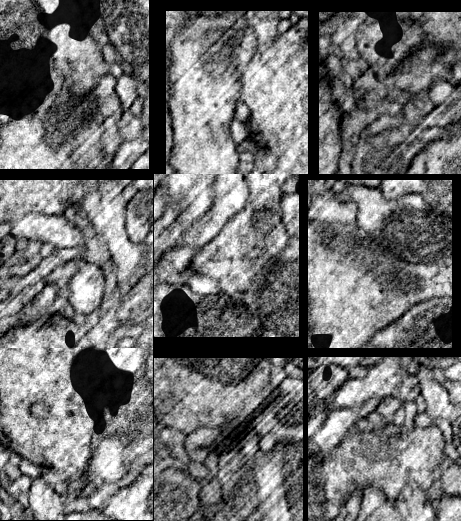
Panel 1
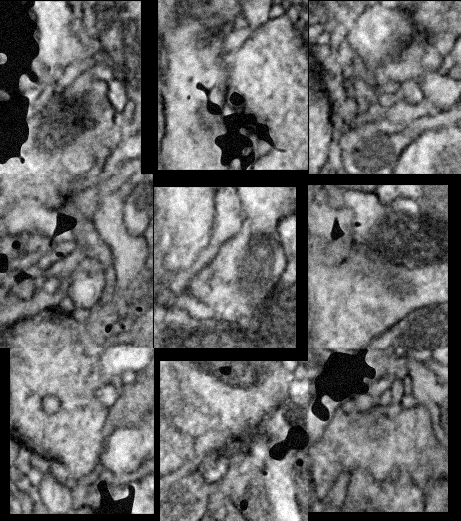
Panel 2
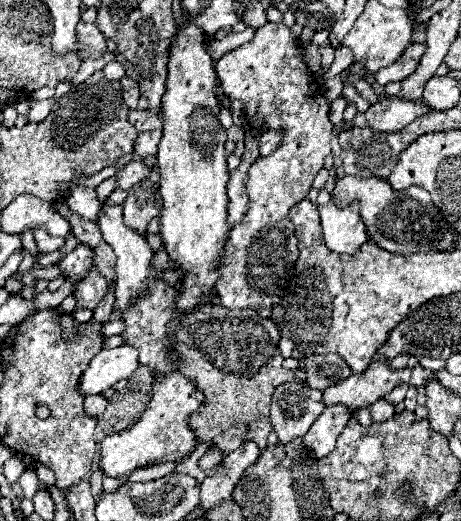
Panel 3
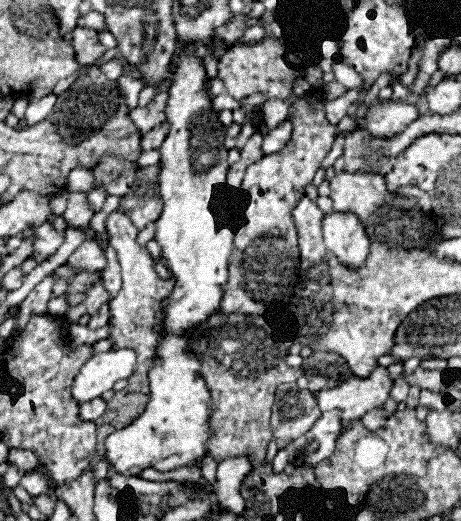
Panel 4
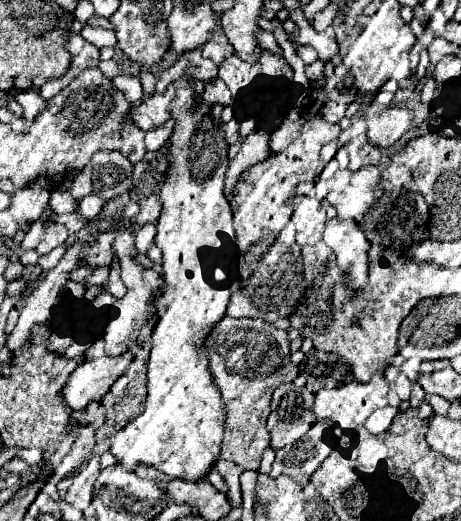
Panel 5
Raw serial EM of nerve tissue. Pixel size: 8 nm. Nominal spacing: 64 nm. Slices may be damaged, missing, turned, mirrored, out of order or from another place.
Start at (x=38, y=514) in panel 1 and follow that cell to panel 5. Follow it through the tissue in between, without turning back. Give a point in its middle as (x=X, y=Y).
(x=46, y=506)

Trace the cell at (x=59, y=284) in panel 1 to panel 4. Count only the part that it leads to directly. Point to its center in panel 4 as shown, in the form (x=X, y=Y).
(x=88, y=258)

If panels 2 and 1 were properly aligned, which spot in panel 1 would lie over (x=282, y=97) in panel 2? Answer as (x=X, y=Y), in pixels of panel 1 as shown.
(x=291, y=111)

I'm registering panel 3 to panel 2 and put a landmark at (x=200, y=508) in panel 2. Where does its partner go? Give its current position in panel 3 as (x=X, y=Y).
(x=195, y=495)

